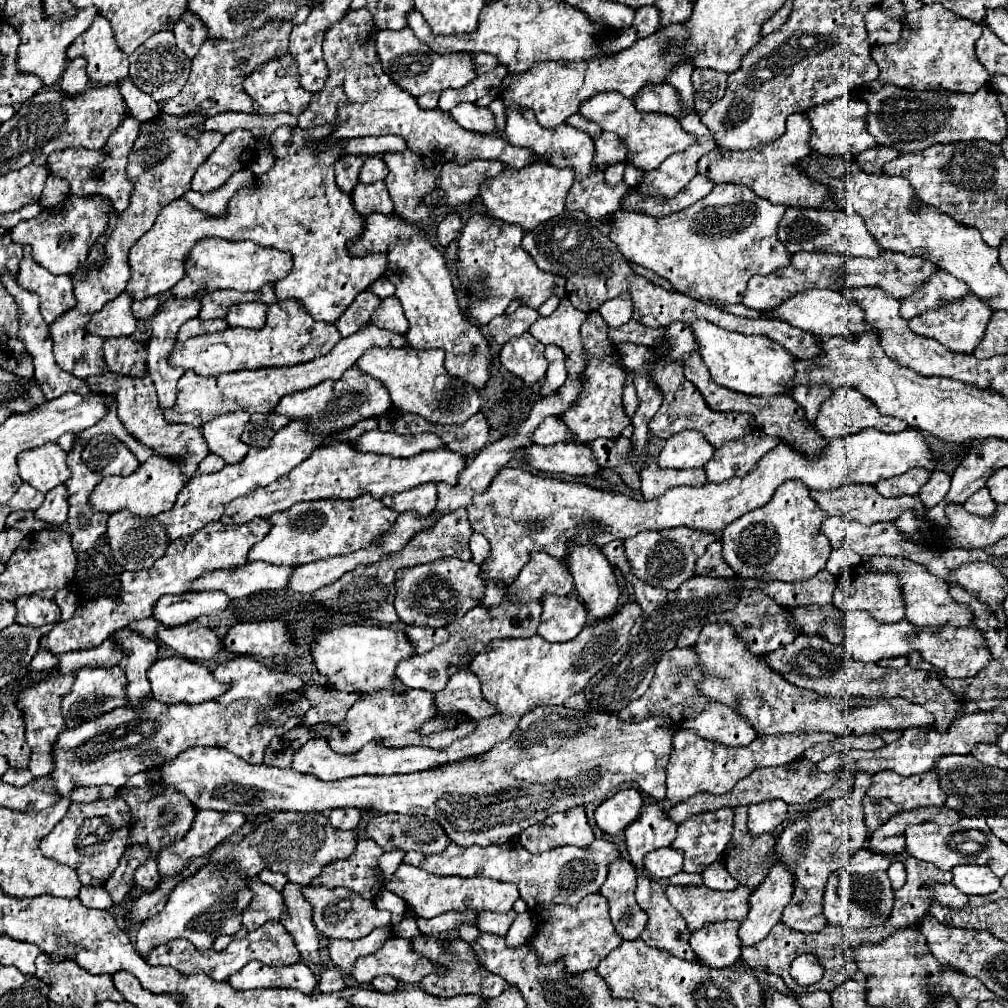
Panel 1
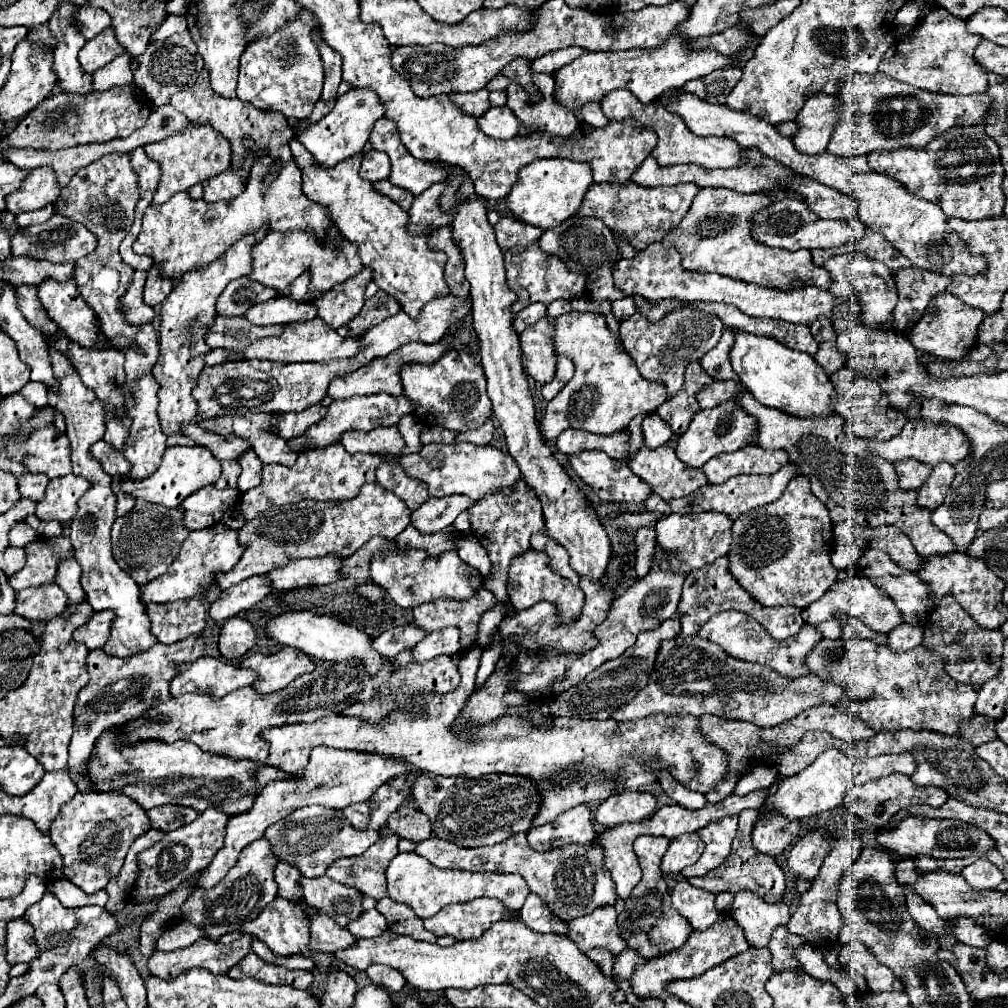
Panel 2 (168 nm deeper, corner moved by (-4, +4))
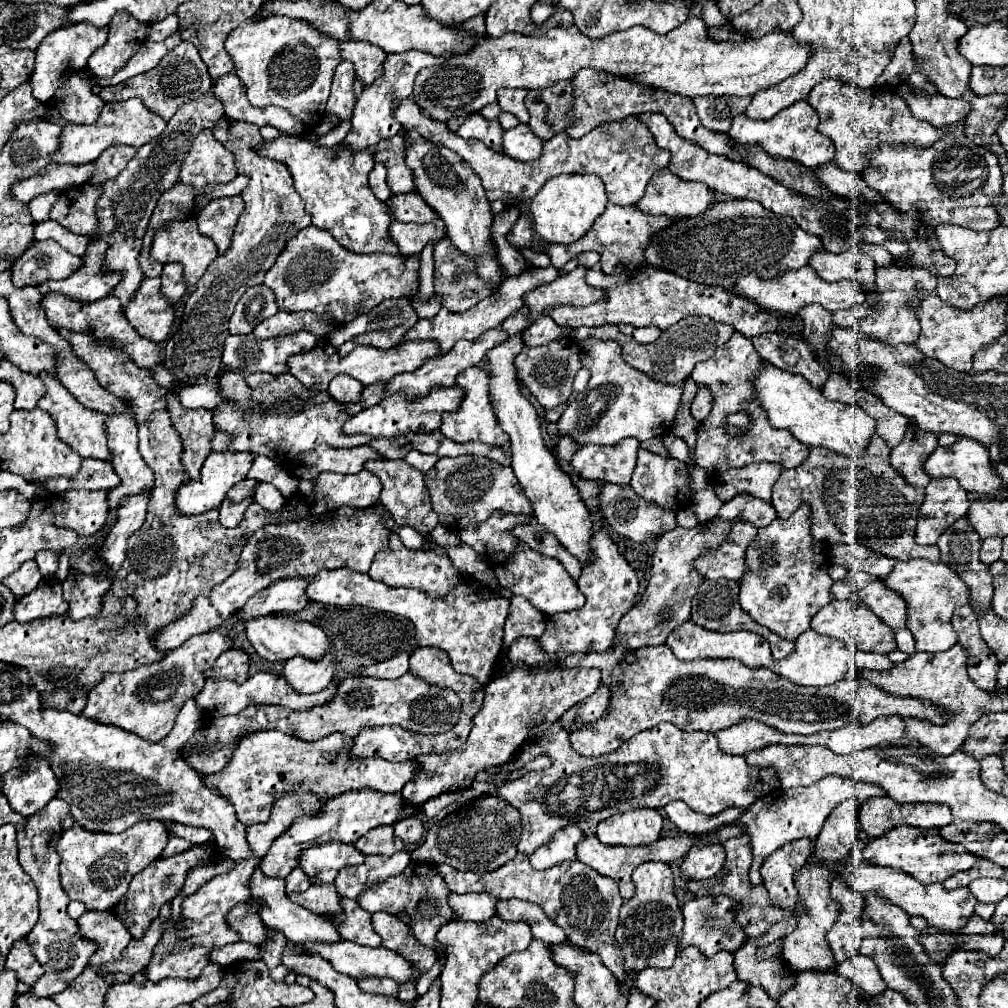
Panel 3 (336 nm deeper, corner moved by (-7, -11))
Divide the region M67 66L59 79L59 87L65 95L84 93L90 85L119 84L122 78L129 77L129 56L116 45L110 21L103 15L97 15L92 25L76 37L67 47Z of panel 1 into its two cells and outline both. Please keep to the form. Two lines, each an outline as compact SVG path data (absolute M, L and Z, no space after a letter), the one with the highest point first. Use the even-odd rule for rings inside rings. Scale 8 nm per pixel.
M97 15L92 25L76 37L67 47L67 60L83 57L87 61L87 75L90 85L119 84L122 78L129 77L129 56L116 45L110 21L103 15Z
M83 57L75 58L67 62L66 69L59 79L59 87L65 95L84 93L90 87L87 75L87 61Z

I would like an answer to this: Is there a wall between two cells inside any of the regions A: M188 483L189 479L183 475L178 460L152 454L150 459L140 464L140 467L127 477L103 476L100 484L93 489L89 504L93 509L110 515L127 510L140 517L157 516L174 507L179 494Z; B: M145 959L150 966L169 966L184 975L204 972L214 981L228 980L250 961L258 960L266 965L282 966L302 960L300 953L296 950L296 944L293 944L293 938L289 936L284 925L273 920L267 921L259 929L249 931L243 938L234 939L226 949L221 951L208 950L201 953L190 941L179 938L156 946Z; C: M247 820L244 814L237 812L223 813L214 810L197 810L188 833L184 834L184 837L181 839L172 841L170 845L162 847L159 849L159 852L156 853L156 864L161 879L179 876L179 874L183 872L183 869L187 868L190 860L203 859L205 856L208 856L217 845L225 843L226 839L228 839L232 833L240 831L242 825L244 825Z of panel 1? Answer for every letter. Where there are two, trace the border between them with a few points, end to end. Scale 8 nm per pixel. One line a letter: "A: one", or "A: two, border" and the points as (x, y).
A: one
B: one
C: one

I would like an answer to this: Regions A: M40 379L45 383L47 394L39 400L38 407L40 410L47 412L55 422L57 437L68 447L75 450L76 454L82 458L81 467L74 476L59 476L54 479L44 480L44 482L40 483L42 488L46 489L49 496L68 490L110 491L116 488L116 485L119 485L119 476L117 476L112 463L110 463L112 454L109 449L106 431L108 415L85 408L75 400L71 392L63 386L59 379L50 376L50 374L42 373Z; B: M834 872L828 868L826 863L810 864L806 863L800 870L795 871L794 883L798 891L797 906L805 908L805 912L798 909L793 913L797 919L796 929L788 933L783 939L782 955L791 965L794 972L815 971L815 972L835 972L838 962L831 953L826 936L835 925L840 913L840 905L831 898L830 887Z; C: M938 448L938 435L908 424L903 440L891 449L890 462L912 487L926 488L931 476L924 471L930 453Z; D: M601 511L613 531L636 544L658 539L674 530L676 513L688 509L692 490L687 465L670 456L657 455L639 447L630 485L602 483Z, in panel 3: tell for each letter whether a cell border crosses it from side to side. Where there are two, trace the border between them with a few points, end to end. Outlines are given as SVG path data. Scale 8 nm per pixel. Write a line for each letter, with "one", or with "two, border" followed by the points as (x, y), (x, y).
A: two, border (82, 459), (94, 457), (109, 461)
B: one
C: one
D: two, border (630, 485), (640, 497), (659, 505), (670, 507), (676, 512)

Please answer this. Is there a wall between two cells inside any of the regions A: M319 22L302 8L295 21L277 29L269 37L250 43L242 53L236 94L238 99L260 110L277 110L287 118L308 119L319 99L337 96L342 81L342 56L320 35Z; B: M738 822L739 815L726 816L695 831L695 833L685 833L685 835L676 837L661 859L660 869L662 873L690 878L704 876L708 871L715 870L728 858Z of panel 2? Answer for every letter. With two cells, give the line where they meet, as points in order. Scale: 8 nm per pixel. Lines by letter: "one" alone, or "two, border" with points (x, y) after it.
A: two, border (318, 27), (316, 26), (310, 32), (310, 38), (318, 50), (323, 70), (321, 98)
B: two, border (695, 831), (703, 842), (703, 850), (693, 863), (686, 866), (680, 872), (680, 875)

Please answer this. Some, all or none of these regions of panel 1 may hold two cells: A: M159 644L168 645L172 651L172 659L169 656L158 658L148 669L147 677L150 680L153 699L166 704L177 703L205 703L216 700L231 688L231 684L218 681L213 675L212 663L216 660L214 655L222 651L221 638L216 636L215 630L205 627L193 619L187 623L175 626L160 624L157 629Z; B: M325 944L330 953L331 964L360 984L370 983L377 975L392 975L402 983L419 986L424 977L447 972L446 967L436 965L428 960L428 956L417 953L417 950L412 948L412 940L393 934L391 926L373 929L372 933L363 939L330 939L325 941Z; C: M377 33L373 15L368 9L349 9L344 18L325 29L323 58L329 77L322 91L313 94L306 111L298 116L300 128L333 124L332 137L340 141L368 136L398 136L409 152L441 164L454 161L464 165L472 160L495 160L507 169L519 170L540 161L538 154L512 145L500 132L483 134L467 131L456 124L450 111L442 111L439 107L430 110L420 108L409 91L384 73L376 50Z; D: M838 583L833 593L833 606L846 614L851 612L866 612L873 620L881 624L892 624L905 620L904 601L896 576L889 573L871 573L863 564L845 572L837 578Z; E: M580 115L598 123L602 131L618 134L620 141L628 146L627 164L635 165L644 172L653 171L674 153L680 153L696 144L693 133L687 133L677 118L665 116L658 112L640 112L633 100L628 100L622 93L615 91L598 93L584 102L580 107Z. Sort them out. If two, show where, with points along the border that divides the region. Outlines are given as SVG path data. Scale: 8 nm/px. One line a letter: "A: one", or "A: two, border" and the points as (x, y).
A: two, border (173, 654), (192, 659), (211, 663)
B: two, border (392, 933), (374, 952), (360, 956), (353, 963), (350, 976)
C: one
D: one
E: one

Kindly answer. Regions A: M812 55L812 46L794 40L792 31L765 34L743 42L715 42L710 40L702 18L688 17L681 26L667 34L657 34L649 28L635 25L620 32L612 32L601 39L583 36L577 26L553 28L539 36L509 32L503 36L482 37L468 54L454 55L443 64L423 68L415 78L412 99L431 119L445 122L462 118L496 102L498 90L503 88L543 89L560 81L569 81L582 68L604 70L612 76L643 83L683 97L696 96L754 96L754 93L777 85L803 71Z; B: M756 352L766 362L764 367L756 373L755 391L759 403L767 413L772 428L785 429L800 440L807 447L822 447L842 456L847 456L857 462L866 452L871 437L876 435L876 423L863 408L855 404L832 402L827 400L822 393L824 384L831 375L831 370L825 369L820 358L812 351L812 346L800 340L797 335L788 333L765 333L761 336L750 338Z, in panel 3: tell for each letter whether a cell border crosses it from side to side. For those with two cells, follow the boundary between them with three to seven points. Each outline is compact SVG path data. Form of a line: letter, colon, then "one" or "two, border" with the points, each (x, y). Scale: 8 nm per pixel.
A: one
B: two, border (766, 363), (792, 373), (799, 373), (821, 391)

